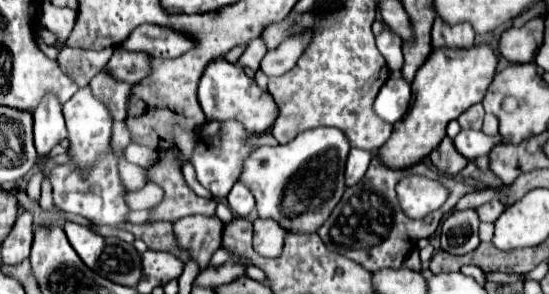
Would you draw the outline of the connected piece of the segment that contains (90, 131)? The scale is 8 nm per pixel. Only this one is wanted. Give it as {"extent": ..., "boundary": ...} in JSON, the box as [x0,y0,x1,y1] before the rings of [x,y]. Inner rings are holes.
{"extent":[48,87,130,225],"boundary":[[[82,87],[64,103],[64,119],[68,129],[68,165],[56,165],[48,181],[52,185],[54,205],[62,211],[82,215],[94,225],[122,225],[130,207],[126,205],[126,187],[118,173],[120,157],[112,151],[112,115],[108,107],[92,95],[90,87]]]}

